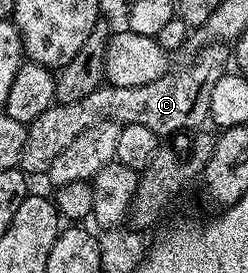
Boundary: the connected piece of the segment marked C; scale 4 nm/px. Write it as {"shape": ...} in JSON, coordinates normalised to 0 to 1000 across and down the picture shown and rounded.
{"shape":[[[863,154],[806,179],[798,205],[810,209],[782,234],[762,234],[750,249],[722,253],[718,264],[685,256],[625,300],[581,308],[556,322],[411,315],[383,330],[383,344],[351,344],[351,359],[335,359],[327,381],[238,381],[222,374],[190,403],[173,403],[173,418],[157,418],[157,432],[125,443],[101,473],[101,531],[77,604],[85,626],[105,637],[137,637],[133,630],[194,634],[206,593],[222,593],[222,579],[238,579],[238,564],[254,564],[254,549],[270,549],[270,535],[286,535],[286,520],[302,520],[302,505],[319,491],[335,491],[335,476],[411,432],[452,432],[488,454],[585,454],[593,476],[609,476],[637,505],[665,505],[694,484],[730,484],[742,469],[782,465],[778,473],[790,473],[810,462],[790,462],[790,454],[831,451],[843,440],[851,330],[867,319],[867,300],[883,300],[883,286],[899,286],[907,267],[927,260],[931,176],[919,158]]]}

